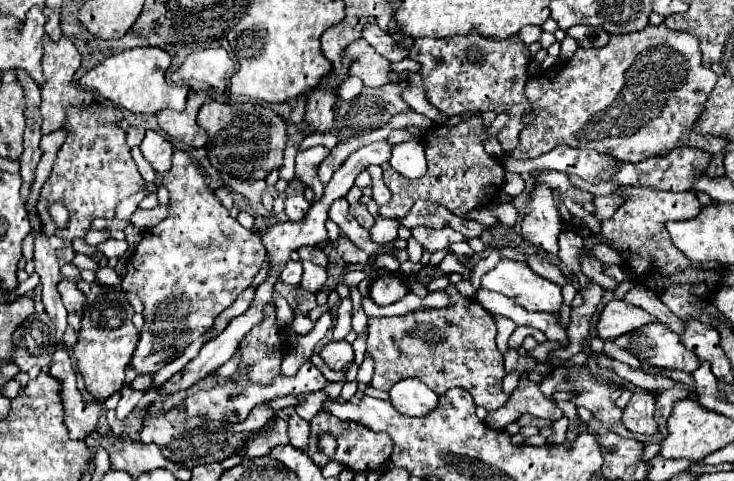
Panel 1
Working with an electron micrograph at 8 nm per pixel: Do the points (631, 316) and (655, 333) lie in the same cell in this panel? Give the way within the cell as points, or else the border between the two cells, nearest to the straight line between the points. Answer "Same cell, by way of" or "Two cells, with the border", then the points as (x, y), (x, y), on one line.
Two cells, with the border (613, 341), (616, 338), (623, 336), (624, 334), (629, 334), (631, 331), (639, 330), (639, 327), (645, 326), (646, 324), (659, 323)

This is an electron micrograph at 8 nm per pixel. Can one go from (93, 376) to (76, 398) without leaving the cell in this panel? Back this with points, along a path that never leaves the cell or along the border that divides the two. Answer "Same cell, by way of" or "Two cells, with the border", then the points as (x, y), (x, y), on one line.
Two cells, with the border (81, 386), (82, 390), (86, 392), (86, 396), (88, 396), (89, 398)

